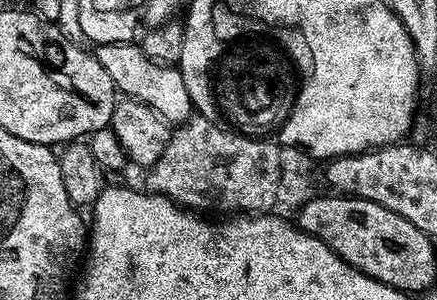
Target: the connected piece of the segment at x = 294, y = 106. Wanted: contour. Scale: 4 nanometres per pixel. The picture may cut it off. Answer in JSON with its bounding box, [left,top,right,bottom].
[206,19,306,140]

